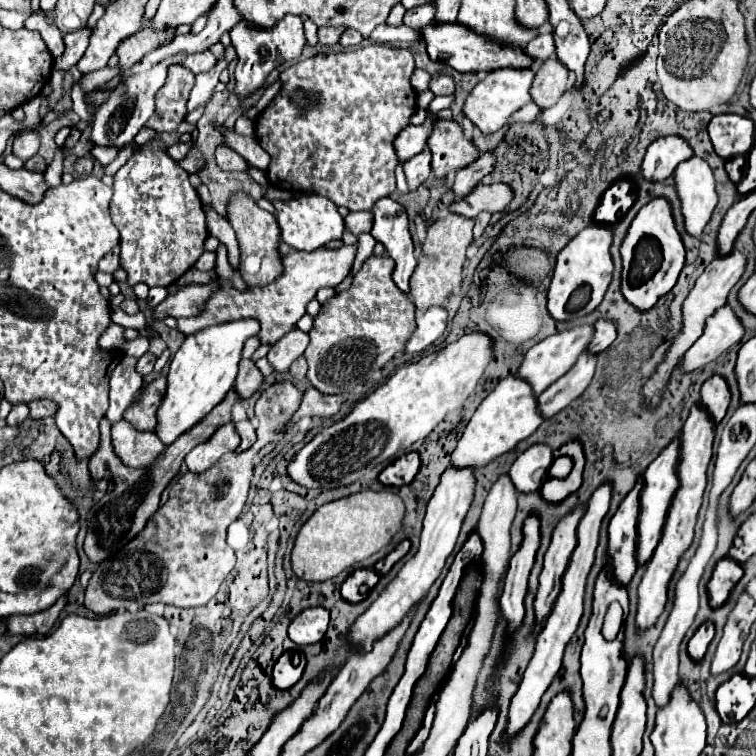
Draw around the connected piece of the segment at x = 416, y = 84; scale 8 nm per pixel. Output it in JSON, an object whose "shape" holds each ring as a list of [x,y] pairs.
{"shape":[[[415,69],[411,75],[411,87],[415,91],[427,91],[427,83],[431,81],[431,75],[423,69]]]}

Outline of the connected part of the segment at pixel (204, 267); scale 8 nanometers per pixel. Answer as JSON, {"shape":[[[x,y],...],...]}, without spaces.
{"shape":[[[215,251],[203,253],[203,255],[199,257],[199,261],[195,263],[195,269],[199,269],[199,271],[211,271],[211,269],[215,269],[215,257],[217,257]]]}

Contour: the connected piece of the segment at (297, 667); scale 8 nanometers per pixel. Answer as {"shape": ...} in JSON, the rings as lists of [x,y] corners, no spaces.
{"shape":[[[285,651],[273,669],[273,685],[277,689],[289,689],[293,687],[301,675],[303,675],[303,667],[305,667],[305,657],[299,651]]]}

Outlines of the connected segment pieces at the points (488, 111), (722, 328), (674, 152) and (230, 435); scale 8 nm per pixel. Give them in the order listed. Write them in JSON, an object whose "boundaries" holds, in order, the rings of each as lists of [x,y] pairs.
{"boundaries":[[[[497,69],[487,73],[487,77],[483,81],[479,81],[469,95],[465,97],[463,103],[463,115],[475,125],[479,127],[483,133],[495,133],[497,129],[501,129],[509,117],[521,109],[525,103],[531,101],[529,89],[531,89],[531,81],[533,81],[533,71],[531,69]]],[[[725,305],[715,315],[707,319],[705,331],[701,339],[697,339],[695,347],[687,351],[681,363],[683,373],[691,373],[711,361],[715,361],[721,353],[725,353],[731,345],[739,343],[745,329],[741,321],[735,317],[735,313]]],[[[661,137],[647,147],[645,159],[641,163],[641,179],[649,183],[665,181],[673,175],[675,167],[689,157],[693,157],[693,151],[687,147],[687,143],[683,143],[683,139]]],[[[225,423],[219,427],[219,431],[215,431],[205,443],[197,445],[195,449],[189,451],[189,455],[185,457],[185,463],[189,467],[189,471],[193,473],[203,473],[207,467],[211,467],[221,455],[235,451],[239,447],[239,435],[235,431],[233,423]]]]}

